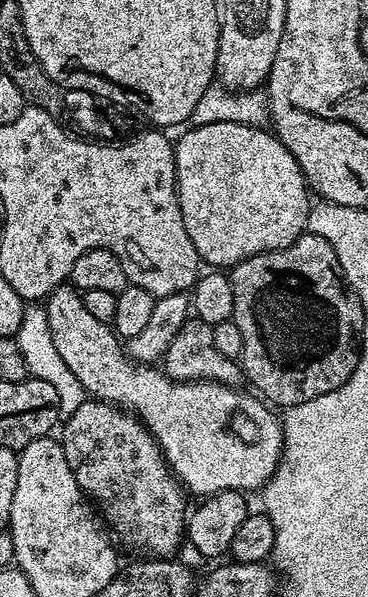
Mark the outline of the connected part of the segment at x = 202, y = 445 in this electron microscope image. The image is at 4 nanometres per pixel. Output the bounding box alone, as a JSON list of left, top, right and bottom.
[44,284,282,496]

